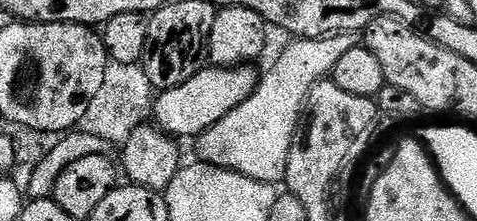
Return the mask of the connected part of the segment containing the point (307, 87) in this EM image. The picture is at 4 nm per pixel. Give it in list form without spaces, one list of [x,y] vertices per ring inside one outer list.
[[[356,34],[328,35],[322,39],[298,39],[294,38],[281,51],[281,56],[273,63],[269,72],[260,76],[255,93],[243,105],[236,107],[223,121],[219,121],[207,132],[209,139],[209,155],[207,161],[225,170],[233,170],[243,177],[253,178],[263,183],[280,184],[285,178],[287,161],[291,153],[293,140],[297,138],[297,132],[303,123],[305,110],[305,98],[311,93],[311,89],[320,79],[328,79],[333,74],[335,65],[339,65],[340,59],[347,53],[347,49],[358,46],[359,39]]]

